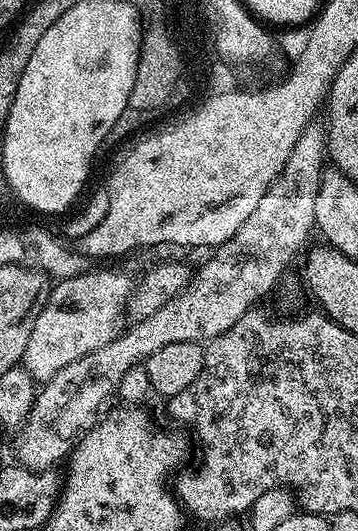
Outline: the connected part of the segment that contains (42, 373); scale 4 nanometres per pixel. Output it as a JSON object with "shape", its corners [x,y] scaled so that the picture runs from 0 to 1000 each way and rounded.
{"shape":[[[285,499],[277,510],[254,507],[212,522],[165,525],[142,539],[134,567],[112,582],[112,597],[101,597],[78,652],[67,655],[59,689],[87,714],[123,723],[156,710],[179,687],[201,687],[201,680],[223,680],[223,672],[330,637],[344,621],[341,591],[349,595],[358,586],[369,525],[307,501],[318,499]]]}

